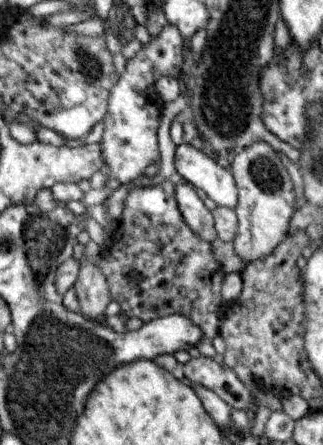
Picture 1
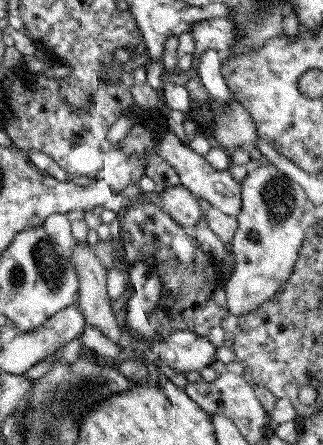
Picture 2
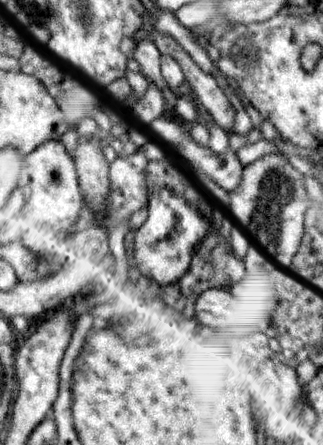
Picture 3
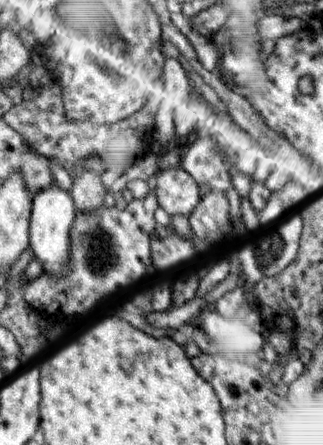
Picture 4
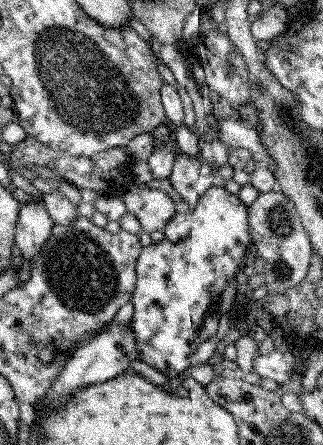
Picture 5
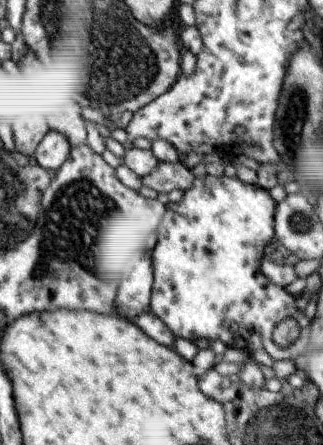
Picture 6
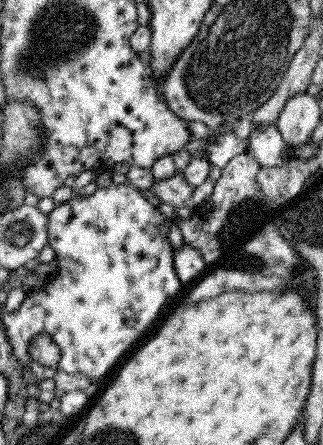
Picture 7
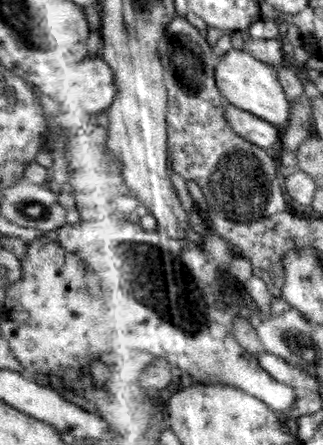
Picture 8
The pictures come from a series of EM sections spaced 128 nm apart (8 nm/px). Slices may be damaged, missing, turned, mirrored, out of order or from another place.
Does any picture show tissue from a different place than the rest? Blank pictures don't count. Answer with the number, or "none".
8

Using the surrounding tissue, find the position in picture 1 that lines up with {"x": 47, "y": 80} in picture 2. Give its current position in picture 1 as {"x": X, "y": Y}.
{"x": 37, "y": 46}

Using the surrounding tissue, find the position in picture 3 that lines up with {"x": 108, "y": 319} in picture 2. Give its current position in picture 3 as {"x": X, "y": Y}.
{"x": 117, "y": 249}

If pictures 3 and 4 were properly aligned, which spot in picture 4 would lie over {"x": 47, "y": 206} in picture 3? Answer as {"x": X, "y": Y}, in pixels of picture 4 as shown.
{"x": 51, "y": 269}

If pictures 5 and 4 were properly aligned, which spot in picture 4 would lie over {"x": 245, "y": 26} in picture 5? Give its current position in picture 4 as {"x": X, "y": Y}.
{"x": 262, "y": 23}

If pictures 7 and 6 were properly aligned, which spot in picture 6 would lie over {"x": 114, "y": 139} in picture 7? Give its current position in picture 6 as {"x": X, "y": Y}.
{"x": 216, "y": 132}

